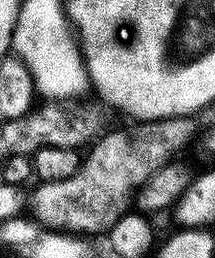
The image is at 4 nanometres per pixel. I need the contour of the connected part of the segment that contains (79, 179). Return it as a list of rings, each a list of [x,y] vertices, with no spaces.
[[[194,115],[174,116],[168,120],[148,120],[136,123],[135,128],[119,128],[116,132],[104,131],[90,145],[89,154],[80,161],[77,174],[64,181],[40,183],[33,194],[32,217],[43,228],[64,231],[82,236],[97,232],[106,233],[130,209],[133,195],[163,164],[168,163],[195,136]]]

